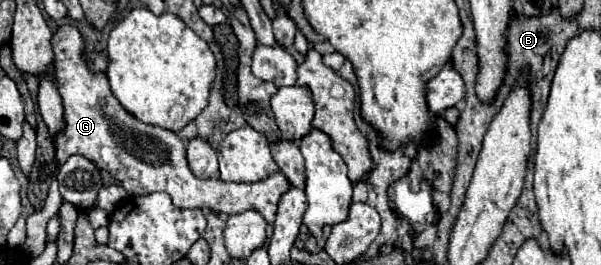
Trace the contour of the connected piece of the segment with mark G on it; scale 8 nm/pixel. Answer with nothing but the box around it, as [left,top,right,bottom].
[51,25,291,225]

